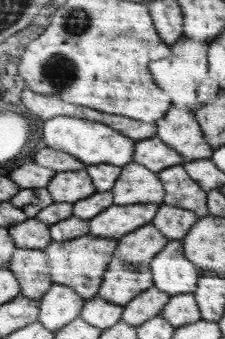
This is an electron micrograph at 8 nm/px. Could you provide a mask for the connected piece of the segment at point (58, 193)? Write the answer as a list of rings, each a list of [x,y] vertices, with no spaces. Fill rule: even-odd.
[[[85,168],[77,172],[59,172],[57,180],[53,180],[47,190],[55,202],[77,202],[95,192]]]

